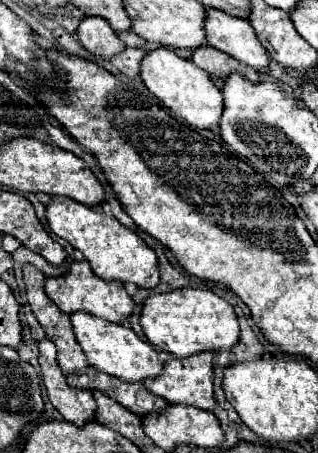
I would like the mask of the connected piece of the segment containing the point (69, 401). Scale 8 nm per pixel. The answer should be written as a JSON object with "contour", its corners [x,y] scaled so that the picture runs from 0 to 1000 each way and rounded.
{"contour":[[[151,746],[119,755],[119,773],[126,773],[119,799],[132,812],[132,839],[170,901],[201,918],[208,932],[226,932],[239,940],[264,940],[270,932],[289,932],[302,909],[302,883],[289,865],[220,857],[208,848],[208,830],[182,812],[176,768]]]}

